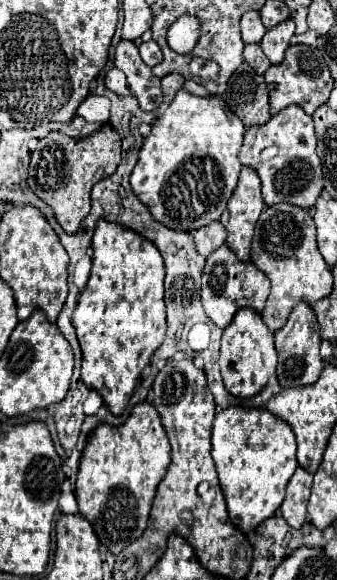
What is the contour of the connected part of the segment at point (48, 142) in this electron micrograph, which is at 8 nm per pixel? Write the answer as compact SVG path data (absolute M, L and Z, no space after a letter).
M105 123L97 133L85 139L73 139L53 131L31 153L27 185L39 199L43 199L53 209L55 219L59 221L63 231L73 235L77 233L81 221L89 215L93 185L113 175L119 163L121 163L121 137L109 123Z

